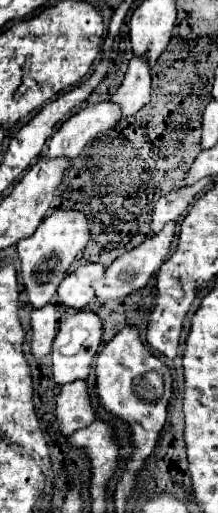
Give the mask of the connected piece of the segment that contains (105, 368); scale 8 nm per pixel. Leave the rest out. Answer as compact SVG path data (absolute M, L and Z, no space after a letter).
M125 328L109 340L97 356L95 366L95 392L99 404L113 416L127 422L131 432L131 470L141 466L143 460L153 452L159 430L165 424L167 404L171 398L171 372L155 358L149 348L141 342L135 328Z

